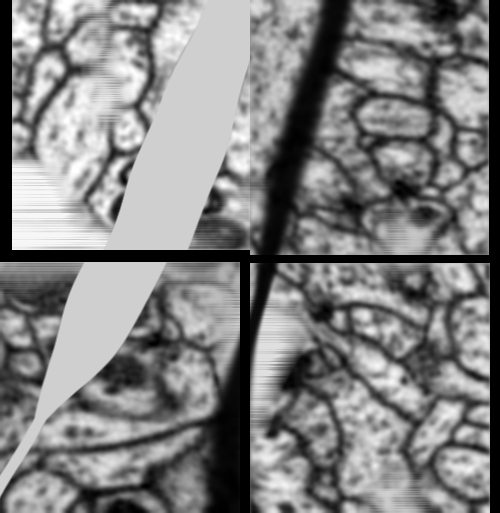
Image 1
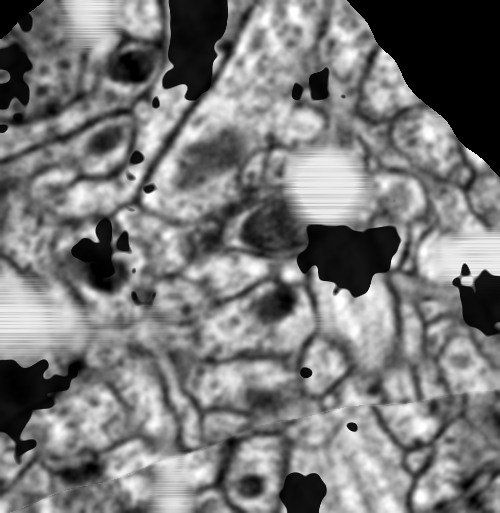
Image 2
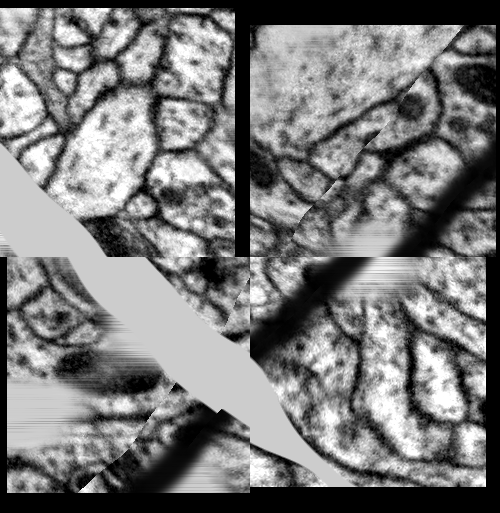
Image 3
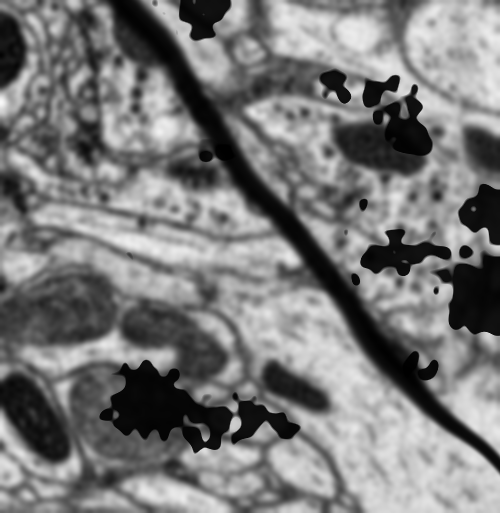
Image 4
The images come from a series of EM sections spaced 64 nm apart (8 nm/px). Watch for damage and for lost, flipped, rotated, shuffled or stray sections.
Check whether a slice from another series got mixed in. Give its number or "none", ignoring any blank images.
4

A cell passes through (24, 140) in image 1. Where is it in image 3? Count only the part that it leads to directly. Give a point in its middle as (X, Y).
(17, 106)

